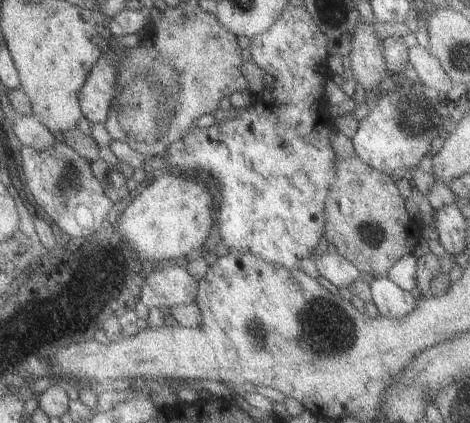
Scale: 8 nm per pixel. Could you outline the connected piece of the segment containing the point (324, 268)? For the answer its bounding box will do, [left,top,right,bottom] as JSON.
[311,251,359,288]

